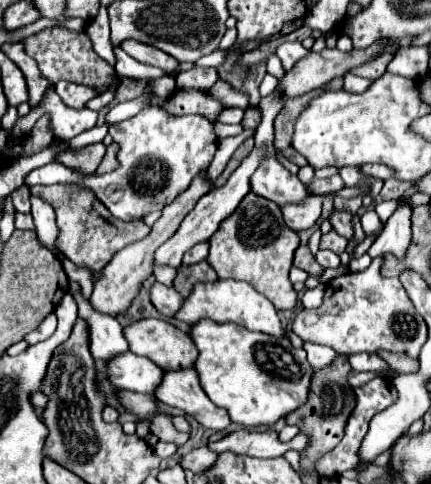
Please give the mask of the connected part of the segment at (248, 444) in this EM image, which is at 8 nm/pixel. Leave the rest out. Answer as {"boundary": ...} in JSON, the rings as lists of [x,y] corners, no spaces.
{"boundary":[[[234,430],[218,442],[210,442],[210,450],[214,450],[214,452],[230,450],[234,454],[246,454],[252,458],[276,458],[276,456],[282,456],[286,450],[302,452],[304,448],[306,448],[304,434],[298,434],[292,442],[282,444],[274,430],[266,430],[266,432]]]}

